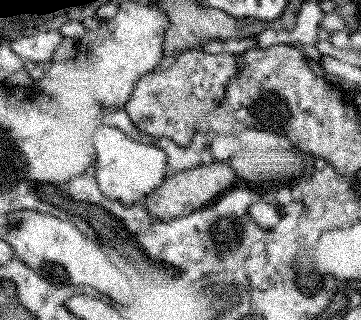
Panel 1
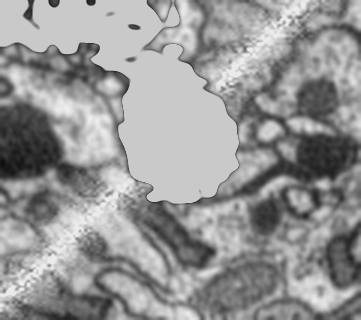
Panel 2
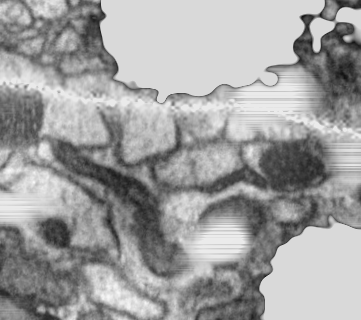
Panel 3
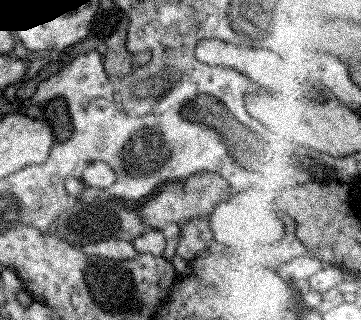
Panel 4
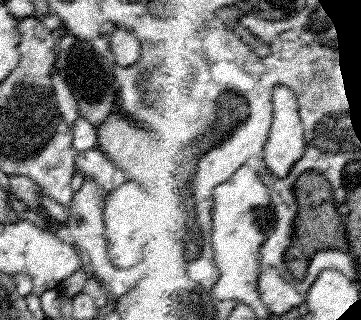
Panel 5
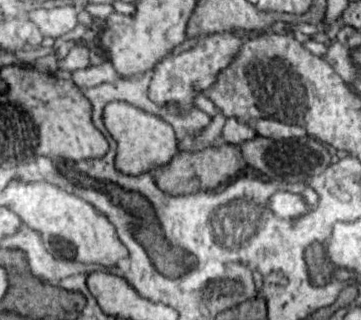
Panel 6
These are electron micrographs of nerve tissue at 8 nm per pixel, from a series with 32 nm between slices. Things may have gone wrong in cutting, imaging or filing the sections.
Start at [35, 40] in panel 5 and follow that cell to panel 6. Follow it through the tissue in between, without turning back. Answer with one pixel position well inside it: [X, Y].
[273, 77]

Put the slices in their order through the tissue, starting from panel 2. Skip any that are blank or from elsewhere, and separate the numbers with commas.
2, 1, 4, 6, 3, 5

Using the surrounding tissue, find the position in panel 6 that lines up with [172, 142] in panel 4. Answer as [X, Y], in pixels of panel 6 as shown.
[204, 231]

